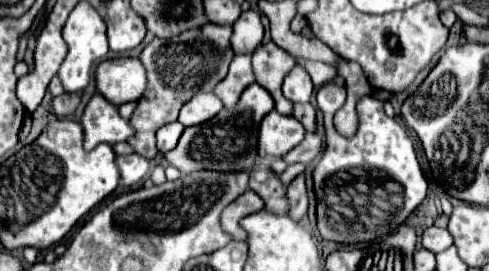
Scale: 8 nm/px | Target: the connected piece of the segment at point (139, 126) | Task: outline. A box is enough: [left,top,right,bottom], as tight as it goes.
[128,23,234,159]

